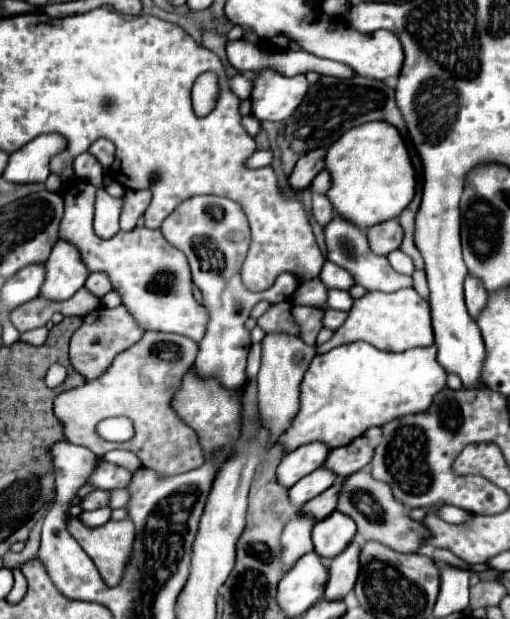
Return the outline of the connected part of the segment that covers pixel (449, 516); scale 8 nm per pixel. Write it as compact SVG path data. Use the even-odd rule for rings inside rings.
M443 505L443 507L439 509L439 517L441 517L443 521L468 521L470 513L461 511L461 509L457 509L457 507L451 507L451 505Z

